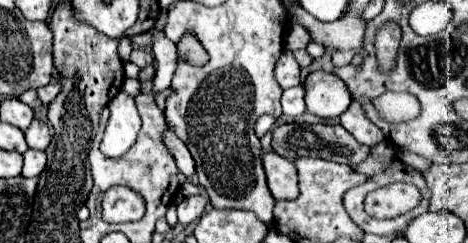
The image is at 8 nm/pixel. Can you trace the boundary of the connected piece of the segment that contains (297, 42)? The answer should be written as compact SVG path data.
M291 24L291 26L289 26L289 34L287 34L287 38L285 38L285 46L287 46L289 50L299 50L299 48L305 48L309 40L311 40L311 36L309 36L309 32L307 32L303 26Z

